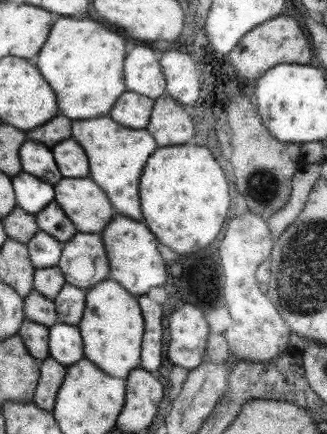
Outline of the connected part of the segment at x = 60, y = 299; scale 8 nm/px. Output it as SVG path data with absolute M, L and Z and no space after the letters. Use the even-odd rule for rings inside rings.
M63 285L62 289L52 299L57 322L76 326L82 318L86 290L74 285Z

